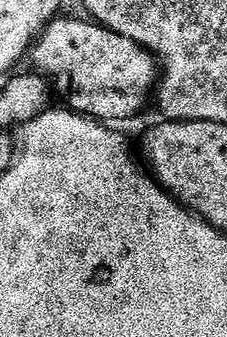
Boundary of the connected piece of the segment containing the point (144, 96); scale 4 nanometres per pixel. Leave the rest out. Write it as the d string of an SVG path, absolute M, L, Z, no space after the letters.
M90 18L82 19L52 20L31 45L29 60L53 81L58 91L60 88L68 92L66 103L70 111L104 122L127 120L137 115L147 100L149 104L161 75L154 54L133 42L133 38L125 38Z

